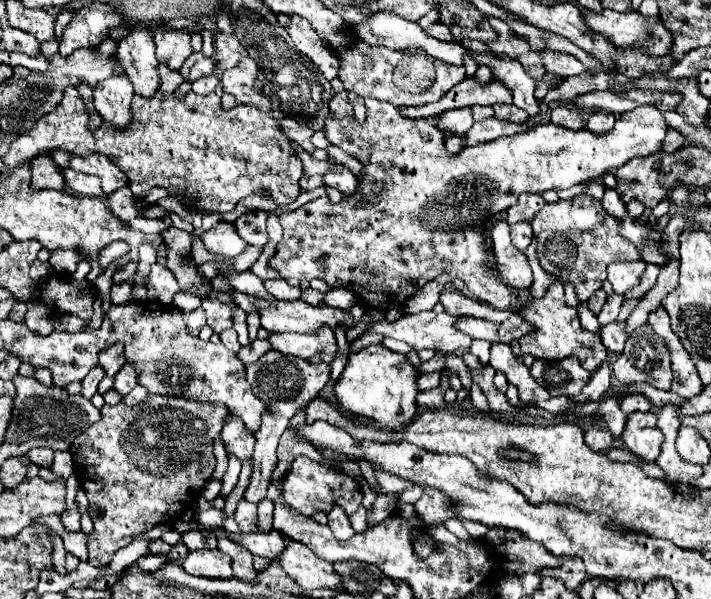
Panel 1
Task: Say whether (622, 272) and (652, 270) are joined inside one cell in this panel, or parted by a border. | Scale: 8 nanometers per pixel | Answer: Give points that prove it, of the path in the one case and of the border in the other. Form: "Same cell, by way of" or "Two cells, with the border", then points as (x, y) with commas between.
Two cells, with the border (625, 296), (629, 294), (631, 290), (635, 290), (636, 287), (640, 286), (641, 278), (645, 271), (645, 263)

